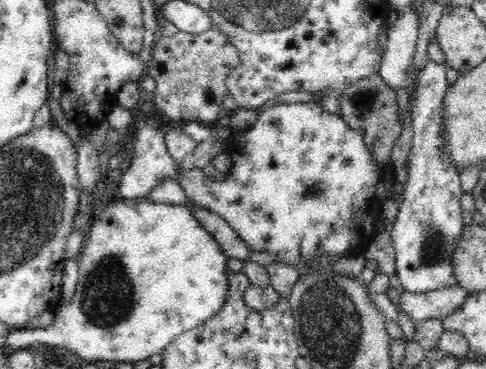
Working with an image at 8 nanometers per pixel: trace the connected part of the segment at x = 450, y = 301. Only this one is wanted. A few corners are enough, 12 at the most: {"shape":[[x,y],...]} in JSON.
{"shape":[[456,284],[427,293],[402,292],[412,321],[449,316],[468,293]]}

